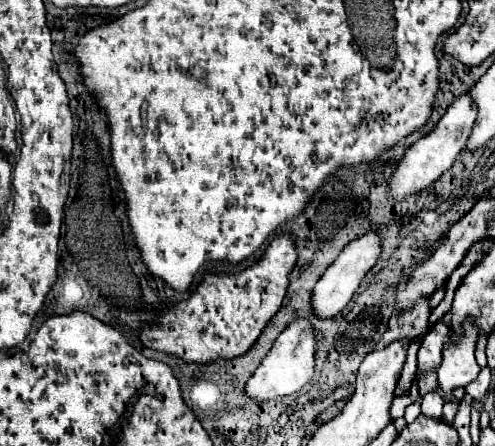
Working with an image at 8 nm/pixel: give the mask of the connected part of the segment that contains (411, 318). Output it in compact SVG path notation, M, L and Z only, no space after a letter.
M427 298L419 300L411 310L407 312L395 312L389 320L387 332L383 334L383 338L377 342L375 350L381 350L383 346L389 346L391 342L399 340L399 338L415 338L419 334L425 334L429 328L429 306L427 306Z

